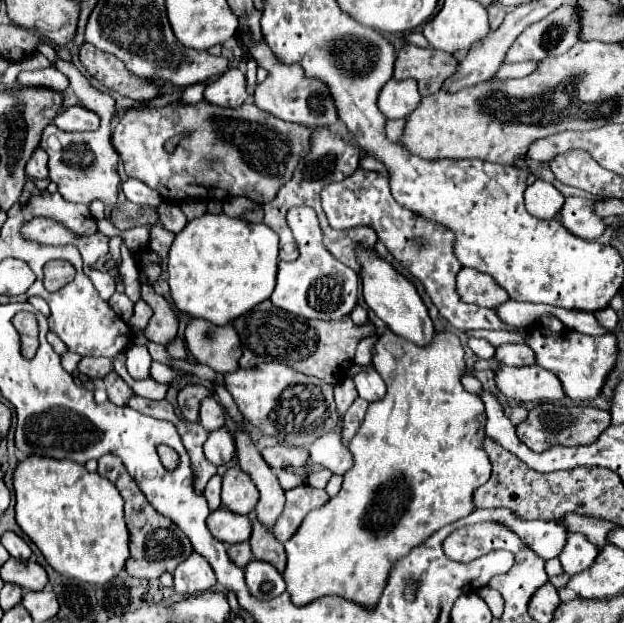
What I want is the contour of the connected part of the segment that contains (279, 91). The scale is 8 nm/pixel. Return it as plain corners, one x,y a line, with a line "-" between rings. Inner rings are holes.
260,39
249,50
249,53
256,58
258,66
268,70
268,78
262,84
258,84
254,92
258,108
262,108
264,112
270,112
272,116
284,122
296,122
296,124
310,126
310,128
312,126
332,126
338,122
332,98
320,80
306,78
298,64
284,65
277,62
264,39

